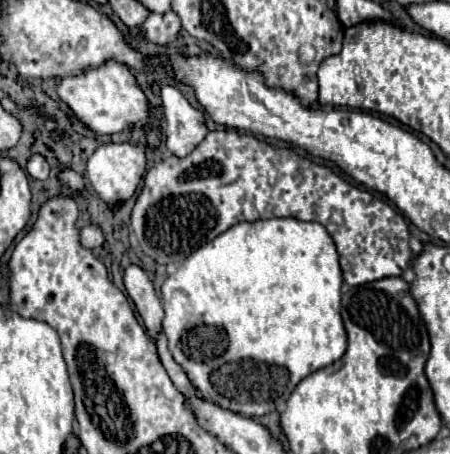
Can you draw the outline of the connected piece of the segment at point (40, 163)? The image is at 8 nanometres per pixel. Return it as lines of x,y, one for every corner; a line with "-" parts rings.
33,155
33,157
27,161
27,173
29,173
33,179
47,179
47,175
49,175
49,165
47,165
45,157

